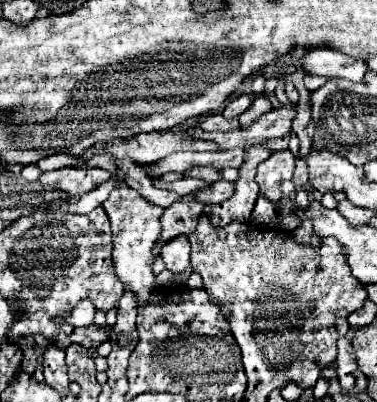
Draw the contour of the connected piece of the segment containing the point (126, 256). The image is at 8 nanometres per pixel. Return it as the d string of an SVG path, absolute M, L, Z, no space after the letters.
M117 182L109 198L103 202L103 210L107 212L113 228L115 272L121 278L121 282L135 292L137 300L145 302L151 296L151 290L155 288L155 276L151 274L151 264L155 260L153 246L161 234L159 218L163 214L163 208L147 202L137 190L129 188L125 182Z

